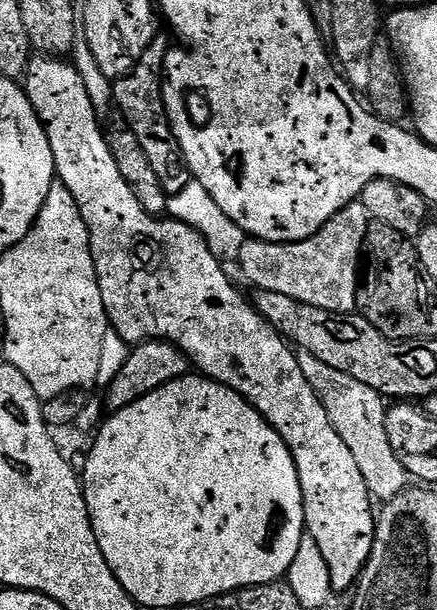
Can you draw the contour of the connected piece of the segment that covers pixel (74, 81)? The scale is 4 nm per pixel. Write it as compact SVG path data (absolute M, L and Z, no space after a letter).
M37 57L29 67L23 90L45 127L56 178L62 179L66 189L73 194L76 214L89 230L89 244L110 328L115 335L117 331L118 337L128 345L150 341L174 343L200 374L239 392L256 411L261 412L261 416L283 437L293 455L303 493L305 530L308 538L319 545L323 561L327 561L334 592L347 590L373 555L373 538L377 535L377 523L373 520L375 503L351 449L347 449L343 437L339 437L331 425L321 398L315 389L311 389L307 377L303 377L297 351L259 314L246 296L245 299L241 296L240 289L221 268L224 267L222 260L194 227L172 217L152 215L139 205L139 197L135 197L133 187L127 185L127 181L123 181L123 173L119 173L103 123L97 119L91 97L84 88L83 77L72 62L61 57Z

